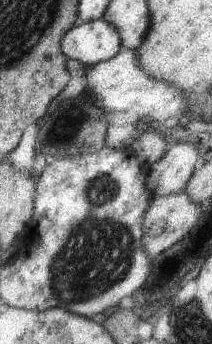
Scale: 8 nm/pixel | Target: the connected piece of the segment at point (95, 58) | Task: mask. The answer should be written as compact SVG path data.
M103 17L75 25L61 40L62 51L70 59L90 66L111 60L122 46L121 33Z

